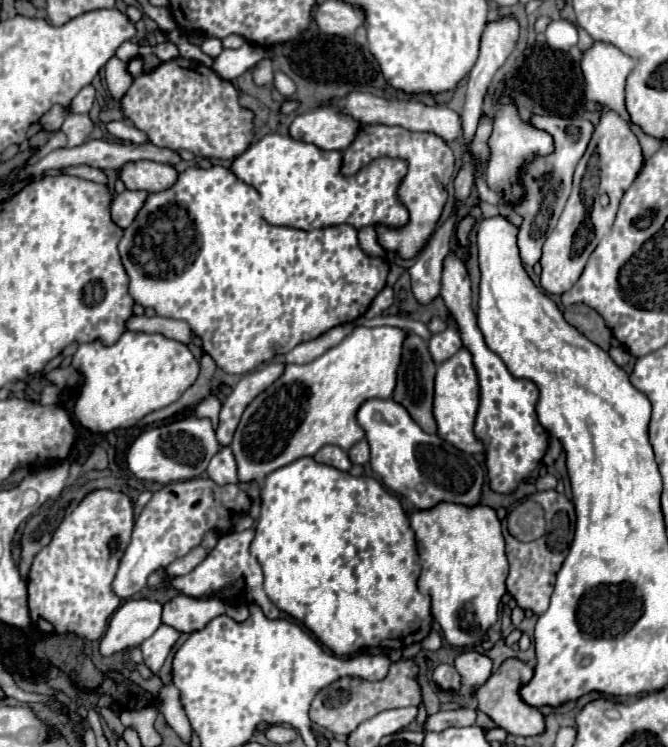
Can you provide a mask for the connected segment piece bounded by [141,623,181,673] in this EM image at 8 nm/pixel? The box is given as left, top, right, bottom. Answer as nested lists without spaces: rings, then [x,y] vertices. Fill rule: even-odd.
[[[159,625],[159,629],[141,643],[141,651],[143,651],[143,657],[145,657],[145,665],[153,671],[153,673],[159,673],[165,659],[169,657],[173,645],[177,643],[179,639],[179,631],[173,631],[173,627],[169,625]]]

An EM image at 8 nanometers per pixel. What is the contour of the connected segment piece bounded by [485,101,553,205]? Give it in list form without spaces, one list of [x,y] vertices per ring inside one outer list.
[[[505,101],[501,111],[495,113],[495,123],[493,123],[493,135],[489,139],[489,147],[491,147],[491,159],[487,163],[487,171],[485,171],[485,181],[491,189],[503,193],[503,201],[505,203],[515,203],[523,189],[517,183],[519,177],[519,169],[531,161],[537,155],[545,155],[553,151],[553,139],[545,133],[545,131],[537,131],[533,127],[529,127],[519,115],[517,109],[513,107],[511,101]]]

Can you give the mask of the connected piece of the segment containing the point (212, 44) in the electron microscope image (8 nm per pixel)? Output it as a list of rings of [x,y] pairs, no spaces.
[[[213,37],[213,39],[207,39],[207,41],[201,45],[201,51],[207,53],[209,57],[213,57],[213,59],[221,53],[221,49],[223,49],[223,47],[221,47],[221,41],[215,39],[215,37]]]

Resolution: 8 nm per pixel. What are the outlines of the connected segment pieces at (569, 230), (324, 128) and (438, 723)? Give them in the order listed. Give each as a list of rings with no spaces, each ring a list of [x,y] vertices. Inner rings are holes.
[[[615,111],[601,113],[591,143],[575,169],[573,193],[565,205],[565,211],[559,217],[557,227],[543,245],[543,257],[539,263],[541,287],[547,293],[563,295],[573,287],[573,283],[577,283],[589,255],[595,251],[599,241],[605,239],[605,235],[611,231],[621,195],[625,195],[625,191],[637,177],[641,163],[641,145],[635,133],[631,131],[629,123],[621,119],[621,115],[617,115]]]
[[[317,107],[297,115],[289,127],[289,135],[297,141],[313,143],[323,151],[343,151],[351,145],[359,123],[341,115],[335,107]]]
[[[459,709],[459,711],[439,711],[429,715],[423,731],[441,731],[447,727],[467,727],[475,725],[475,709]]]

